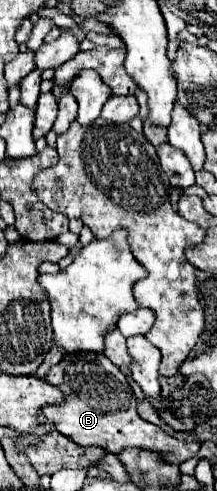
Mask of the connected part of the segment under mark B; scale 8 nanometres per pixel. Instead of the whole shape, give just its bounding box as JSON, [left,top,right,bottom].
[42,354,200,466]

